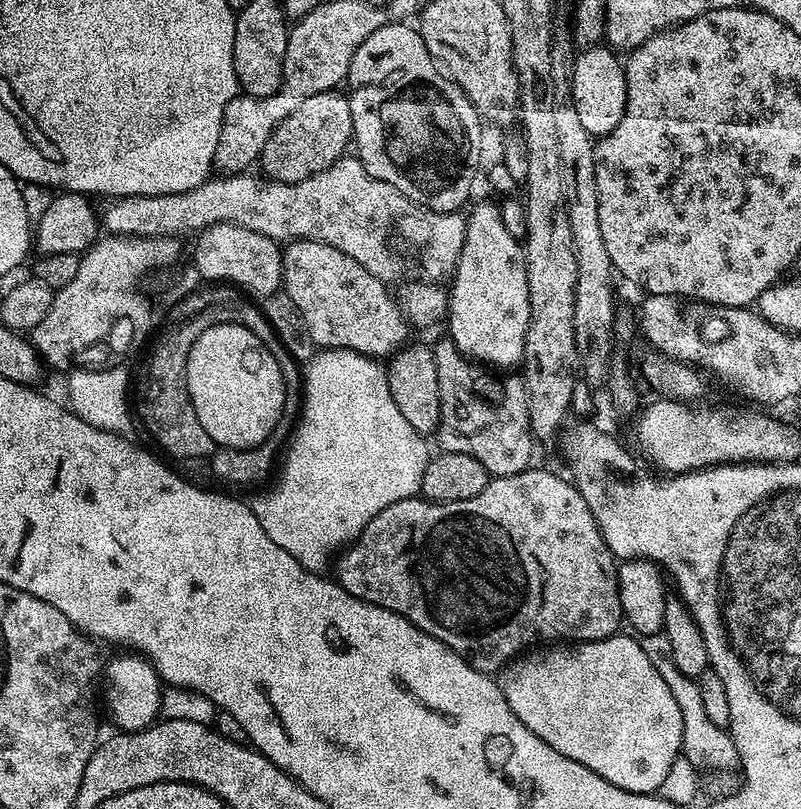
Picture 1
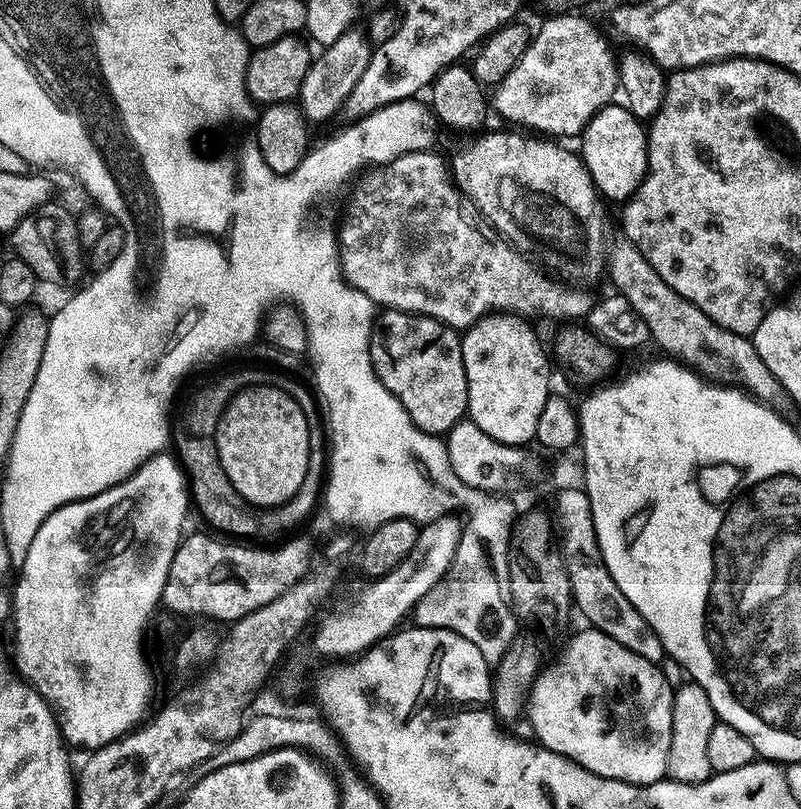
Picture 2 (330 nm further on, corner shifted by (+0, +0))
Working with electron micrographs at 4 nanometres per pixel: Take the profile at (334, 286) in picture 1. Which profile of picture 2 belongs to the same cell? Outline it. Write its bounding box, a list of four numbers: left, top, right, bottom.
[370,308,468,437]

